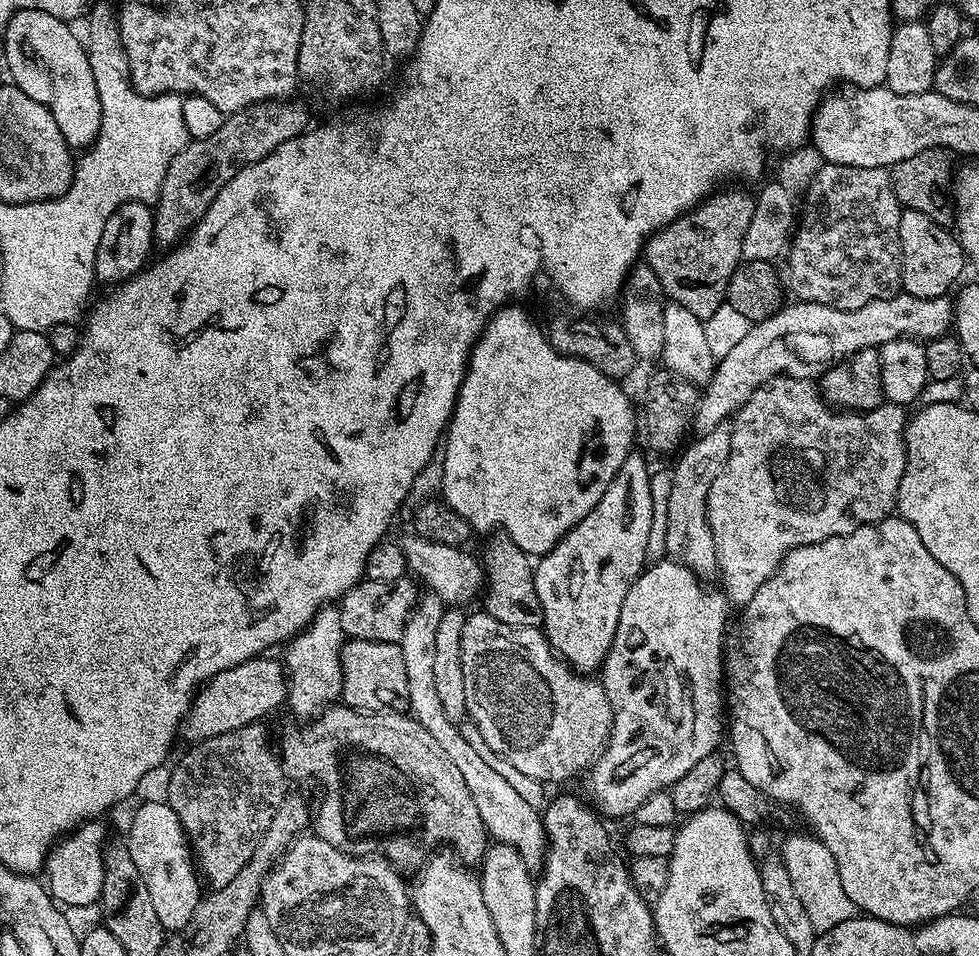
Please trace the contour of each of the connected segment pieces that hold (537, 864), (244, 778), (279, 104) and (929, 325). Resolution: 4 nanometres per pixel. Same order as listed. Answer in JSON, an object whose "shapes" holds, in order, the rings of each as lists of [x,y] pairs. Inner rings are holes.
{"shapes":[[[[428,590],[425,593],[425,596],[423,593],[417,599],[416,609],[410,614],[410,618],[402,630],[402,638],[398,641],[402,650],[402,662],[406,662],[406,686],[410,686],[407,711],[419,724],[426,726],[426,730],[438,741],[438,746],[442,746],[443,752],[452,759],[454,767],[462,773],[462,778],[466,782],[470,794],[474,797],[474,806],[478,806],[478,814],[486,826],[489,837],[497,844],[509,844],[514,850],[518,850],[522,862],[526,862],[526,866],[530,870],[543,869],[544,858],[549,846],[548,836],[544,833],[544,821],[538,808],[536,812],[535,806],[502,773],[496,772],[495,766],[491,764],[493,761],[488,756],[477,754],[473,750],[470,742],[466,742],[466,738],[462,738],[457,721],[446,718],[446,710],[442,710],[442,698],[438,698],[438,689],[434,682],[434,638],[438,634],[438,622],[442,622],[442,614],[446,605],[444,599],[437,596],[435,592]]],[[[260,722],[248,724],[191,745],[191,749],[173,768],[168,780],[164,794],[166,803],[178,815],[183,830],[188,835],[199,875],[214,890],[226,886],[248,864],[258,841],[269,828],[270,820],[290,790],[286,780],[287,769],[277,751],[270,750],[270,736],[264,726]]],[[[285,98],[282,100],[264,100],[261,104],[251,104],[237,112],[230,112],[225,115],[222,126],[210,134],[210,138],[201,140],[189,139],[187,146],[181,150],[170,162],[170,170],[166,170],[166,178],[162,178],[159,196],[154,200],[154,240],[157,245],[168,244],[164,246],[176,246],[187,237],[188,233],[195,228],[196,223],[203,218],[210,202],[218,198],[222,186],[238,174],[246,166],[266,158],[282,142],[295,140],[301,132],[309,127],[308,108],[304,104],[299,104],[296,98]]],[[[897,294],[888,296],[884,300],[875,300],[874,302],[866,302],[866,306],[862,306],[858,310],[838,310],[830,306],[822,306],[821,304],[805,304],[803,302],[792,302],[792,305],[781,307],[779,312],[775,312],[773,316],[768,316],[764,320],[757,320],[752,325],[752,329],[746,334],[746,338],[742,338],[742,342],[738,342],[738,346],[734,346],[734,350],[730,350],[730,354],[719,357],[716,373],[712,375],[712,379],[707,384],[703,385],[702,391],[699,393],[696,402],[696,411],[692,413],[692,428],[697,433],[709,432],[714,430],[720,424],[725,423],[729,418],[735,417],[736,411],[745,404],[750,398],[750,394],[755,388],[765,384],[767,380],[772,380],[776,376],[793,376],[794,378],[802,378],[803,380],[815,381],[817,378],[823,376],[826,370],[830,370],[838,362],[842,362],[848,356],[852,356],[858,350],[863,348],[879,349],[880,345],[896,339],[898,336],[910,336],[919,338],[921,341],[927,342],[933,336],[945,335],[953,327],[954,324],[954,304],[948,296],[939,296],[938,298],[918,298],[917,296],[910,296],[907,294]]]]}

